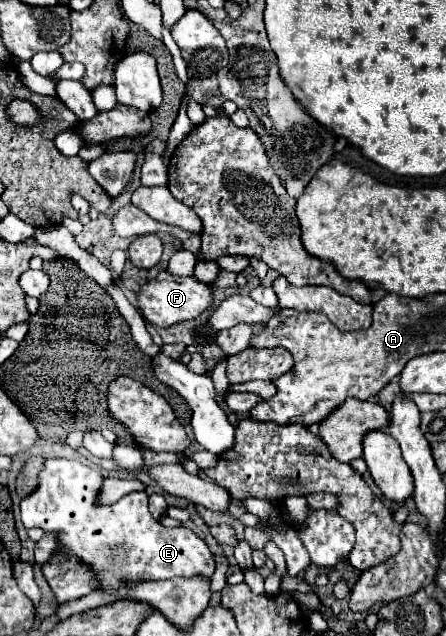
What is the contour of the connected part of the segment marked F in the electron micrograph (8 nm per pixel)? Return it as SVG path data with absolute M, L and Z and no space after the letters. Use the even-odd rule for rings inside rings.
M161 271L155 279L147 281L139 291L139 307L141 315L157 327L171 327L181 321L191 321L199 317L213 305L211 285L197 281L195 277L173 277L167 271Z

